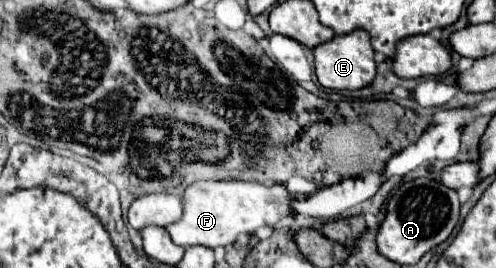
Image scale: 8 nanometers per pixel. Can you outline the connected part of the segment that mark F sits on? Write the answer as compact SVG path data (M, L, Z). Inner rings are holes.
M196 181L192 183L184 197L184 215L178 223L168 227L168 233L176 245L192 247L204 245L210 249L226 247L246 237L246 241L260 227L276 227L292 215L294 195L288 193L284 185L264 187L250 181Z

